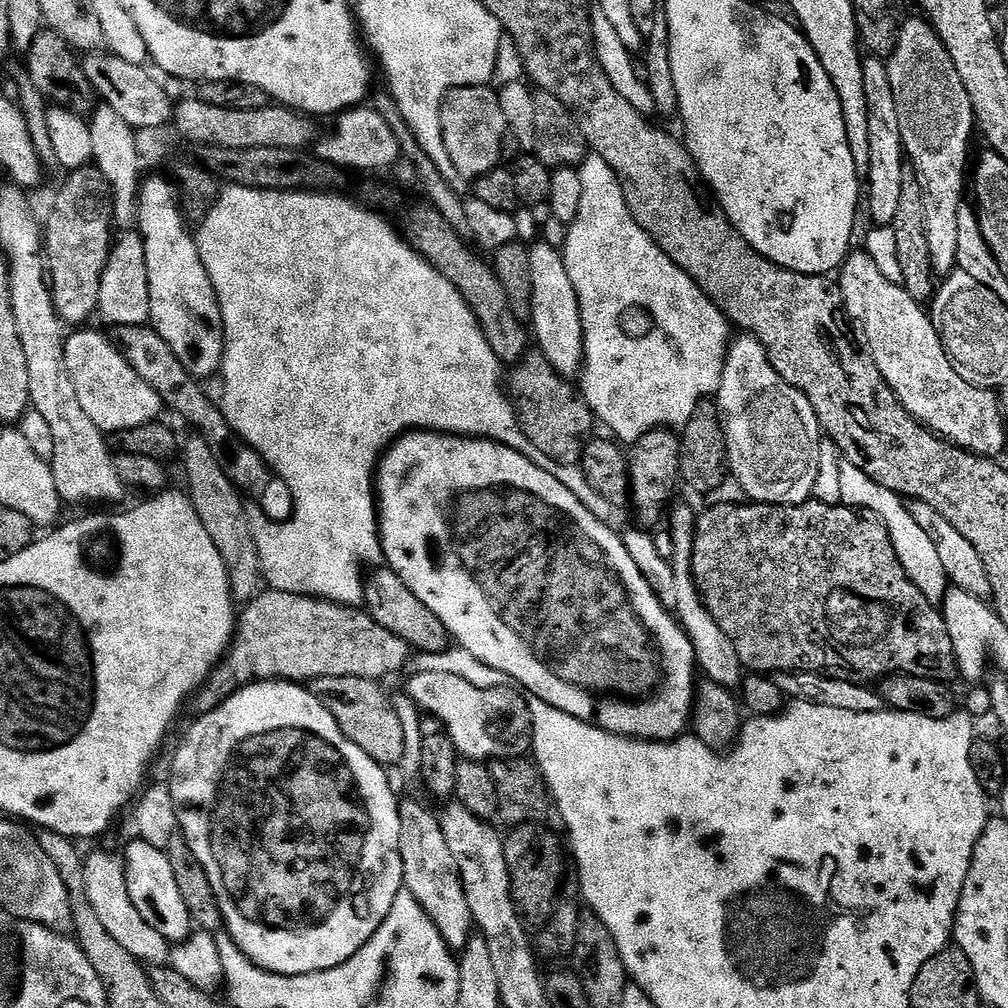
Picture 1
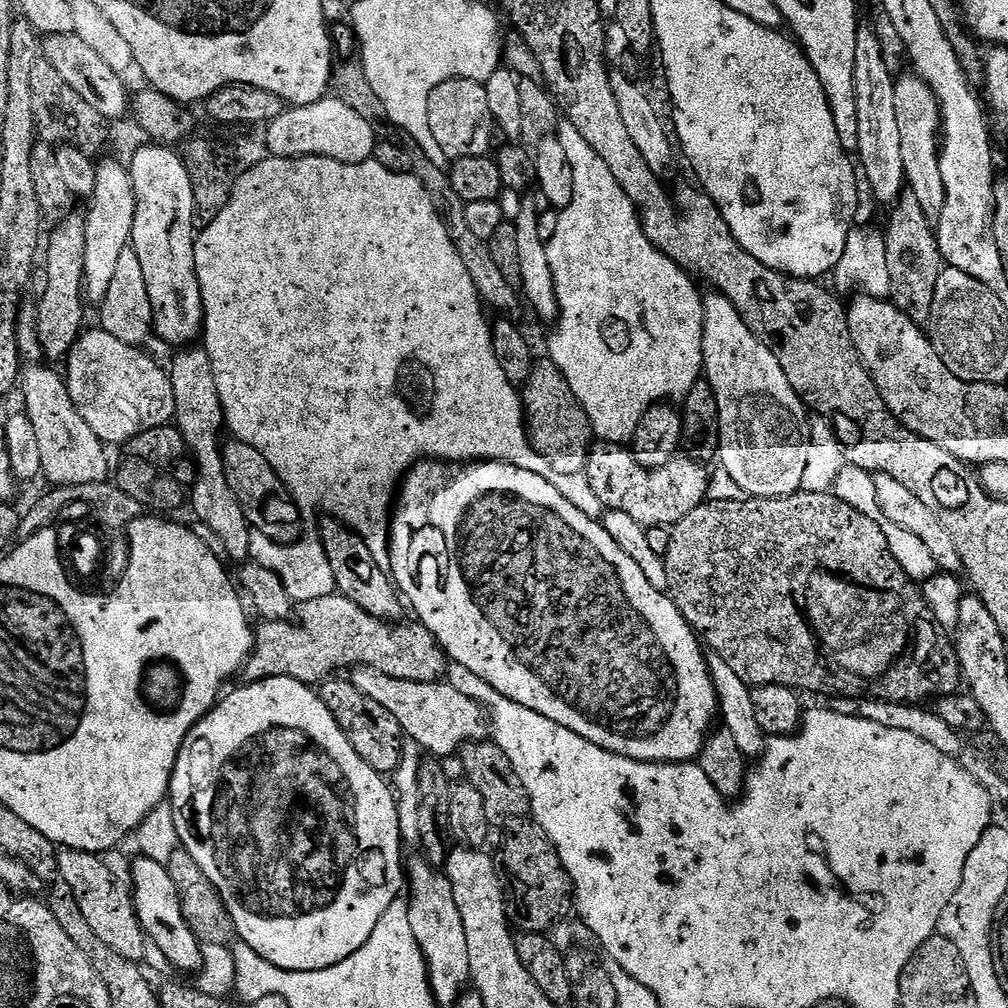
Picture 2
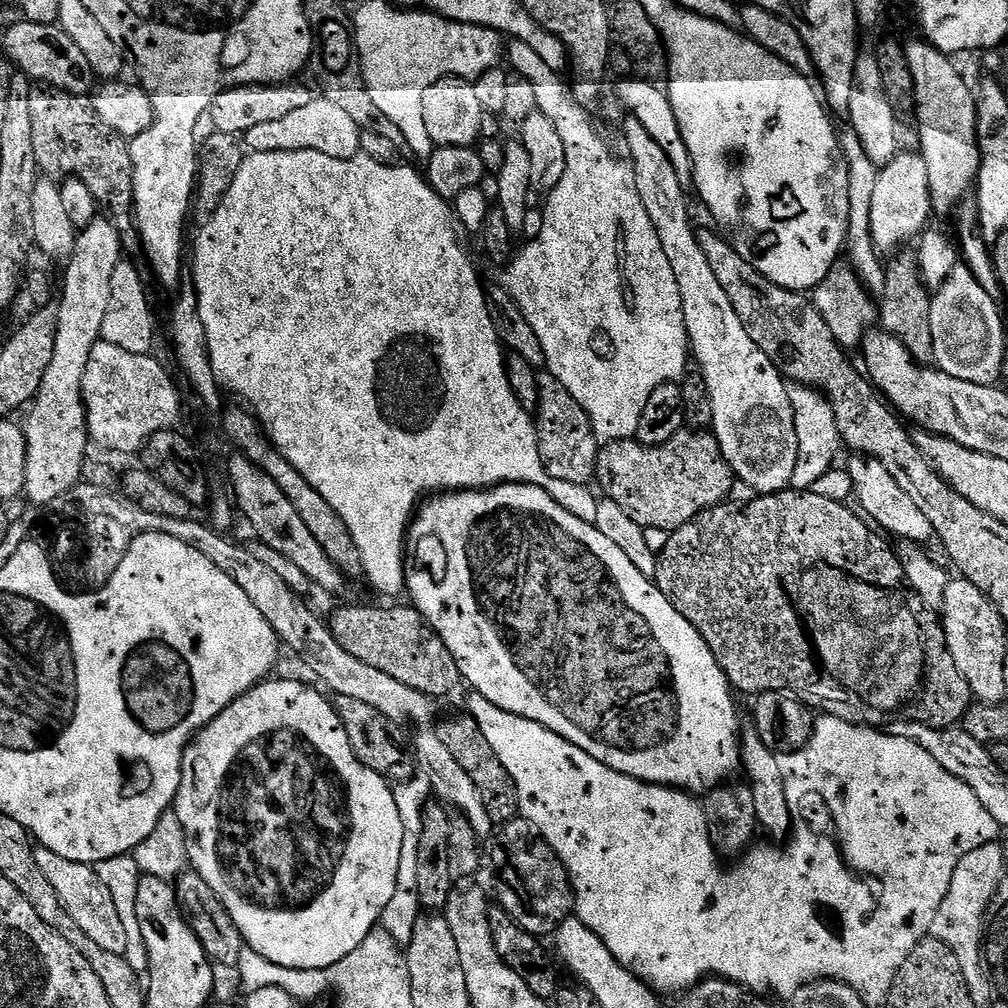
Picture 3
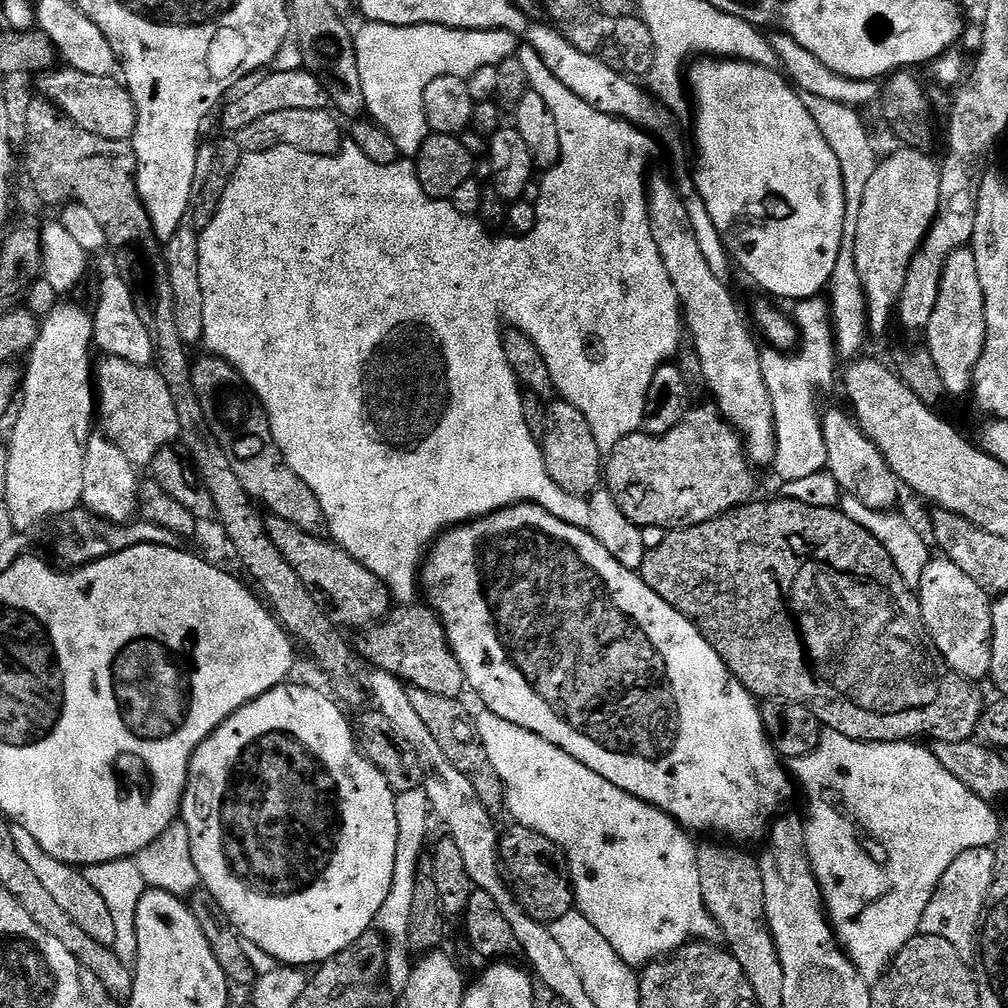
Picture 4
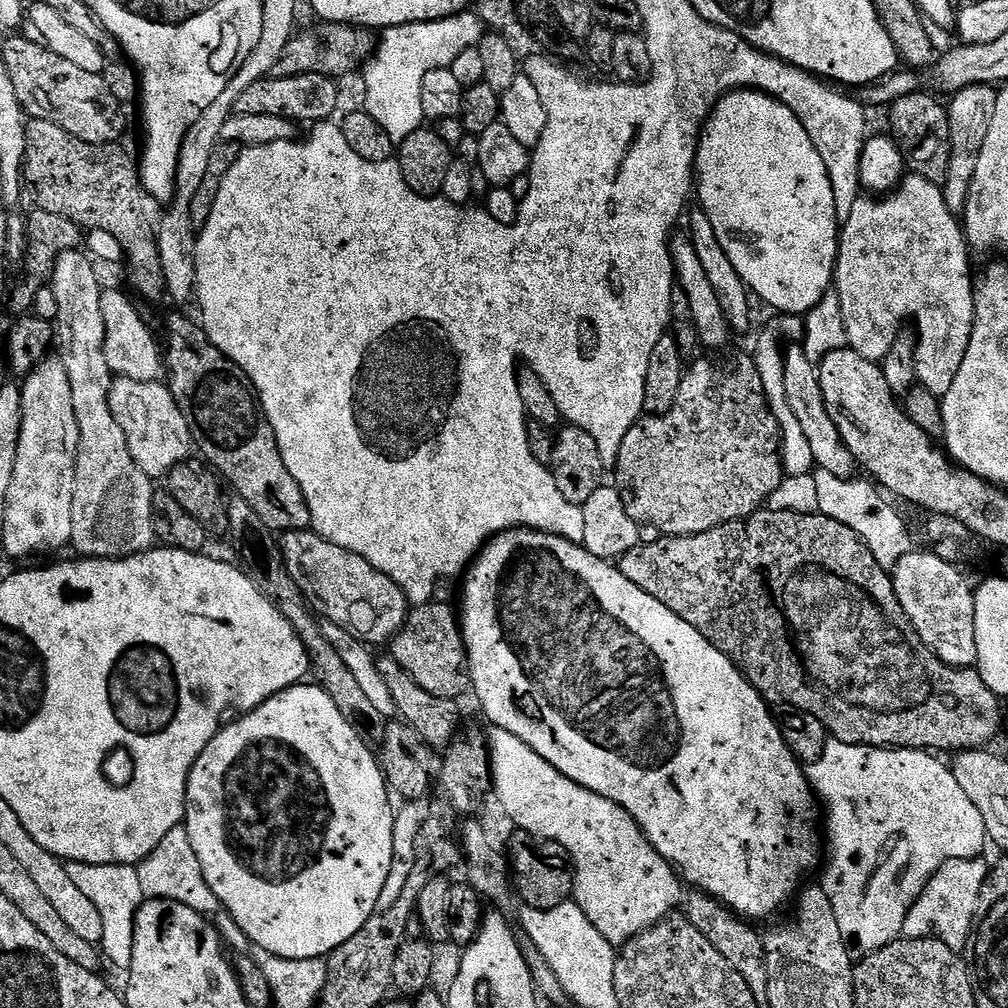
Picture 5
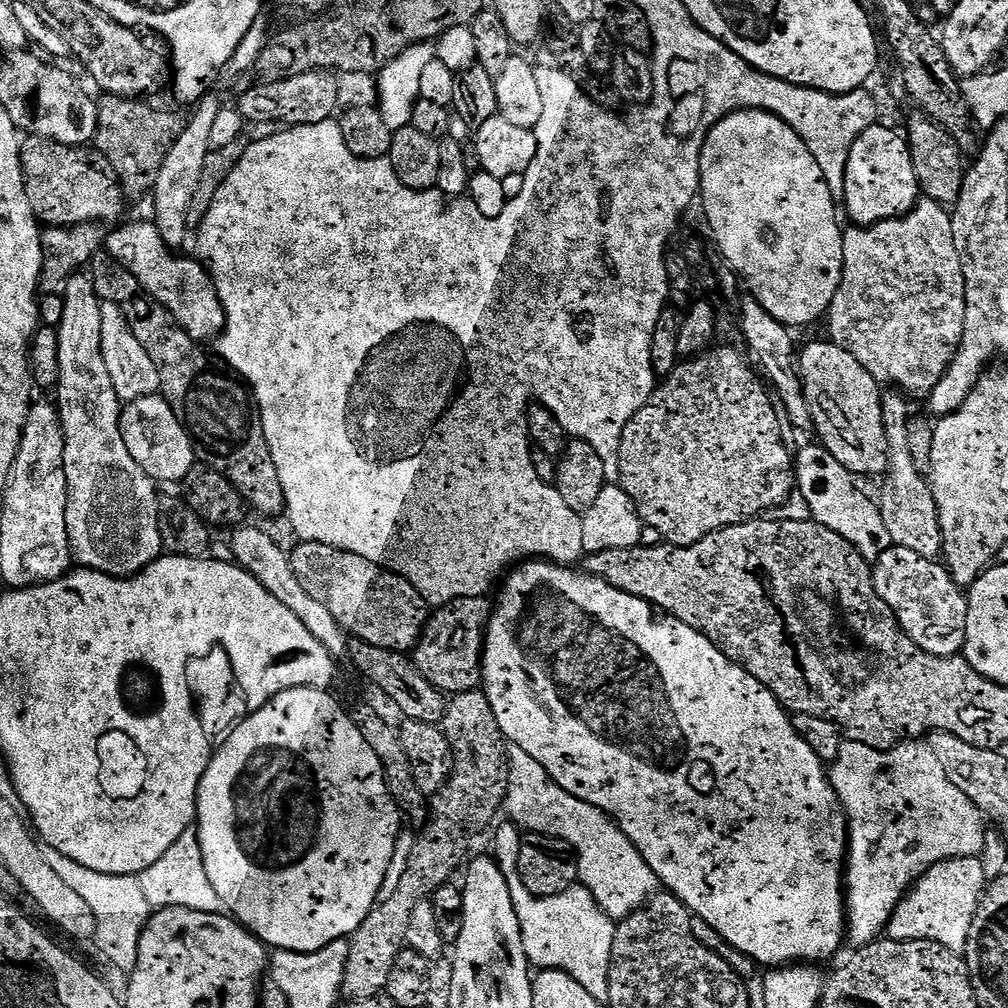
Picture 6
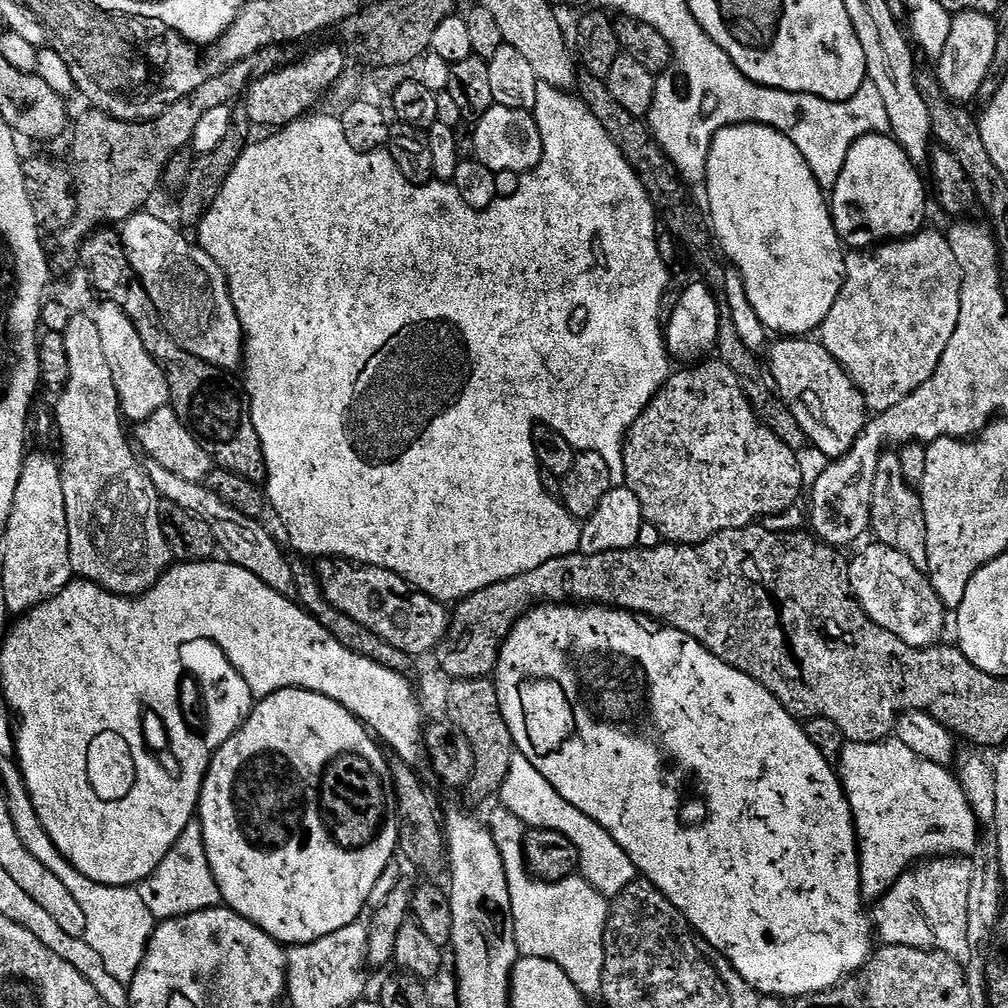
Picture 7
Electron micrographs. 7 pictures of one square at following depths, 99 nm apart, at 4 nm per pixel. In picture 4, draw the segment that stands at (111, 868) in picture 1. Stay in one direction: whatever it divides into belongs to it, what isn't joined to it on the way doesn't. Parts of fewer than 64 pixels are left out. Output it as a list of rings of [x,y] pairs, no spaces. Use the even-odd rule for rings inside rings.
[[[13,827],[12,837],[14,846],[18,846],[18,854],[26,862],[26,866],[30,866],[34,878],[38,878],[42,887],[53,896],[54,902],[58,902],[58,906],[62,906],[62,910],[66,910],[66,914],[70,914],[70,918],[78,922],[78,926],[82,926],[82,930],[86,930],[86,934],[90,934],[94,942],[111,946],[114,942],[114,918],[111,917],[106,902],[102,902],[102,896],[86,882],[83,871],[71,864],[58,862],[58,858],[46,854],[46,850],[42,850],[42,846],[38,846],[38,842],[34,842],[30,834],[26,834],[26,830]]]

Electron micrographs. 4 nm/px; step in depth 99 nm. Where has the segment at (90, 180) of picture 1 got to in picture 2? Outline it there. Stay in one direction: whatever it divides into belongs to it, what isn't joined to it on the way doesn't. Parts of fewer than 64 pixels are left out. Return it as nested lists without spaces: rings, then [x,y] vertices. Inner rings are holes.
[[[65,215],[60,225],[47,233],[46,247],[42,252],[44,276],[48,285],[40,296],[40,304],[35,305],[37,314],[37,336],[45,357],[63,361],[68,352],[76,345],[82,335],[84,324],[84,263],[86,262],[86,226],[85,217]]]

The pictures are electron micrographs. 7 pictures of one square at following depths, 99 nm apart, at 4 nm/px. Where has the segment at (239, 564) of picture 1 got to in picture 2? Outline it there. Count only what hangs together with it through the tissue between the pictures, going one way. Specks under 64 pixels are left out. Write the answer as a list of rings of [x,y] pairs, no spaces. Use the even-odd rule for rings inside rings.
[[[186,346],[179,349],[179,352],[172,360],[172,368],[168,373],[171,378],[171,388],[174,390],[175,414],[173,416],[174,426],[185,439],[187,448],[191,450],[193,460],[196,464],[196,478],[190,488],[190,508],[196,514],[196,520],[208,527],[213,535],[213,539],[222,546],[223,555],[231,562],[237,564],[245,563],[250,557],[250,536],[251,525],[245,517],[245,512],[238,504],[238,498],[230,489],[230,484],[226,480],[225,471],[222,465],[222,435],[224,432],[224,412],[221,410],[221,399],[218,398],[217,387],[214,383],[214,370],[210,365],[210,358],[200,346]]]

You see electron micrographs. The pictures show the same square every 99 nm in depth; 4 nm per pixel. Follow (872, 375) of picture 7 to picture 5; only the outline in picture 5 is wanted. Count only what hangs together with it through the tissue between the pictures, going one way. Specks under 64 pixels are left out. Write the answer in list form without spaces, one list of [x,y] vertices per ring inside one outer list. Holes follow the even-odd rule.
[[[908,174],[901,179],[900,183],[887,193],[883,198],[861,198],[854,202],[854,210],[850,210],[850,218],[842,221],[840,230],[840,253],[836,256],[836,274],[834,277],[834,294],[842,306],[842,322],[846,330],[848,339],[847,347],[852,348],[862,358],[867,360],[883,361],[887,352],[891,350],[891,344],[902,331],[903,320],[907,316],[913,316],[916,319],[914,333],[916,337],[916,380],[919,387],[930,390],[930,394],[944,397],[946,390],[950,390],[950,385],[954,383],[954,374],[958,374],[958,366],[962,366],[962,358],[966,358],[966,346],[970,346],[970,334],[974,330],[976,315],[974,314],[974,272],[972,274],[972,260],[968,240],[964,236],[964,229],[957,213],[951,212],[947,208],[944,189],[941,185],[930,182],[926,178],[915,174]]]

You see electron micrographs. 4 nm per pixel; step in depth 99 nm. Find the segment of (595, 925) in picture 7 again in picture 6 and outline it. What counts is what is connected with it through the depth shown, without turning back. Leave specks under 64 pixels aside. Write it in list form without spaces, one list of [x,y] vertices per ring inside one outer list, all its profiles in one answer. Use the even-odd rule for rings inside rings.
[[[511,822],[502,824],[495,829],[495,855],[510,886],[510,898],[514,898],[514,910],[522,930],[522,946],[526,950],[529,965],[536,970],[553,968],[570,974],[570,978],[574,978],[574,982],[578,982],[578,986],[583,986],[589,994],[594,994],[594,998],[607,1001],[616,924],[601,910],[598,902],[594,902],[590,890],[583,886],[553,896],[530,894],[530,890],[522,886],[522,878],[518,878],[516,855],[522,839],[521,829]]]

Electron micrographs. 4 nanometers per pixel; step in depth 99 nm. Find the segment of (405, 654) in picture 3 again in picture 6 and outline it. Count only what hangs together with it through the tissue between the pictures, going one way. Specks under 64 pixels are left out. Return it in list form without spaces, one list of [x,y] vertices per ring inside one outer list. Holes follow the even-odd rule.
[[[484,596],[458,598],[449,604],[441,604],[429,615],[420,642],[414,649],[416,669],[439,692],[455,694],[471,692],[482,684],[482,657],[484,655],[484,634],[493,605],[487,604]]]

